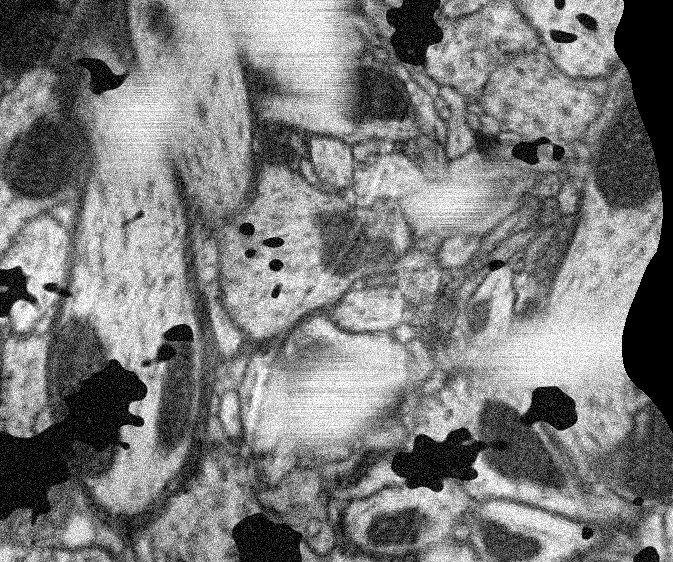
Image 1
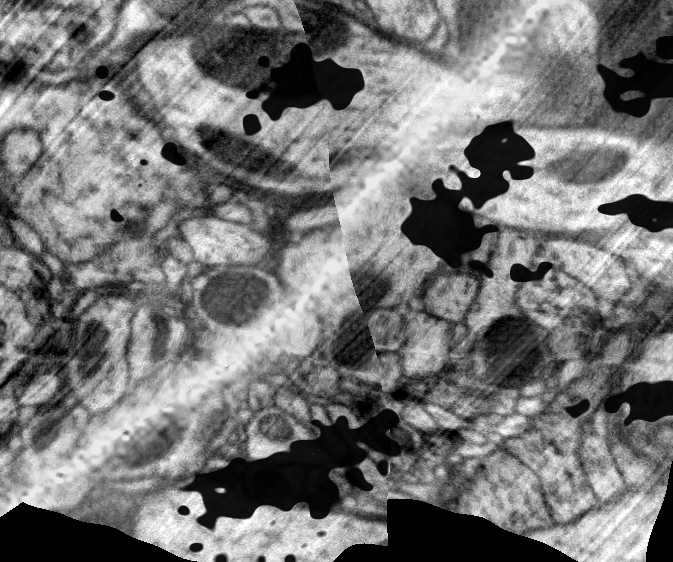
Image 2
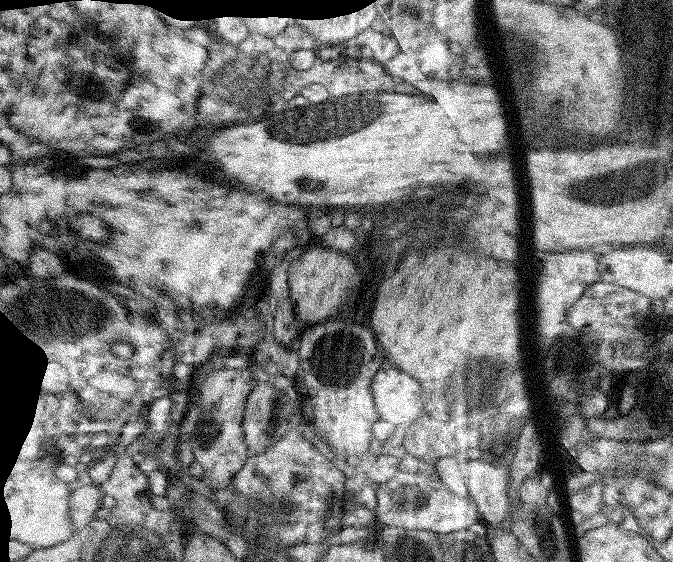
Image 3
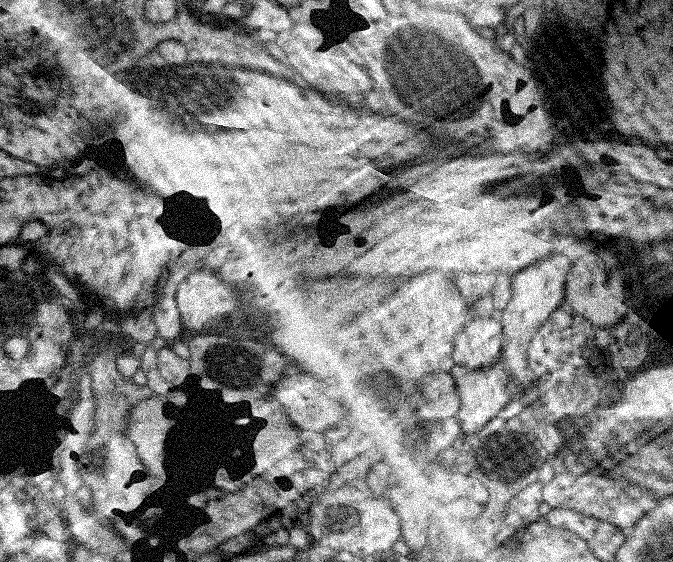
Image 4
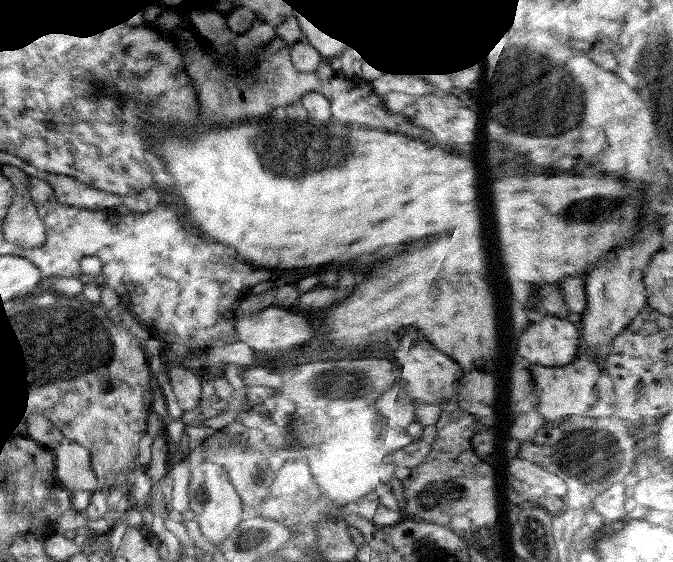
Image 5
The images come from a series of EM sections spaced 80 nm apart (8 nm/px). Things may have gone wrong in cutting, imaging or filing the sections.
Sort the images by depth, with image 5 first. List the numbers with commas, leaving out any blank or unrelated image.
5, 4, 3, 2, 1

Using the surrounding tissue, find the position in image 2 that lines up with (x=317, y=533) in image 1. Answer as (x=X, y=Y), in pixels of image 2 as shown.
(x=101, y=270)

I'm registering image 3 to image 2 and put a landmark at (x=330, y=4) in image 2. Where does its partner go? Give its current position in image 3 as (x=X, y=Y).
(x=372, y=88)

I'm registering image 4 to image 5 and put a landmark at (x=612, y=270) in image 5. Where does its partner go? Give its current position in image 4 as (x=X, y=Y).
(x=538, y=265)

